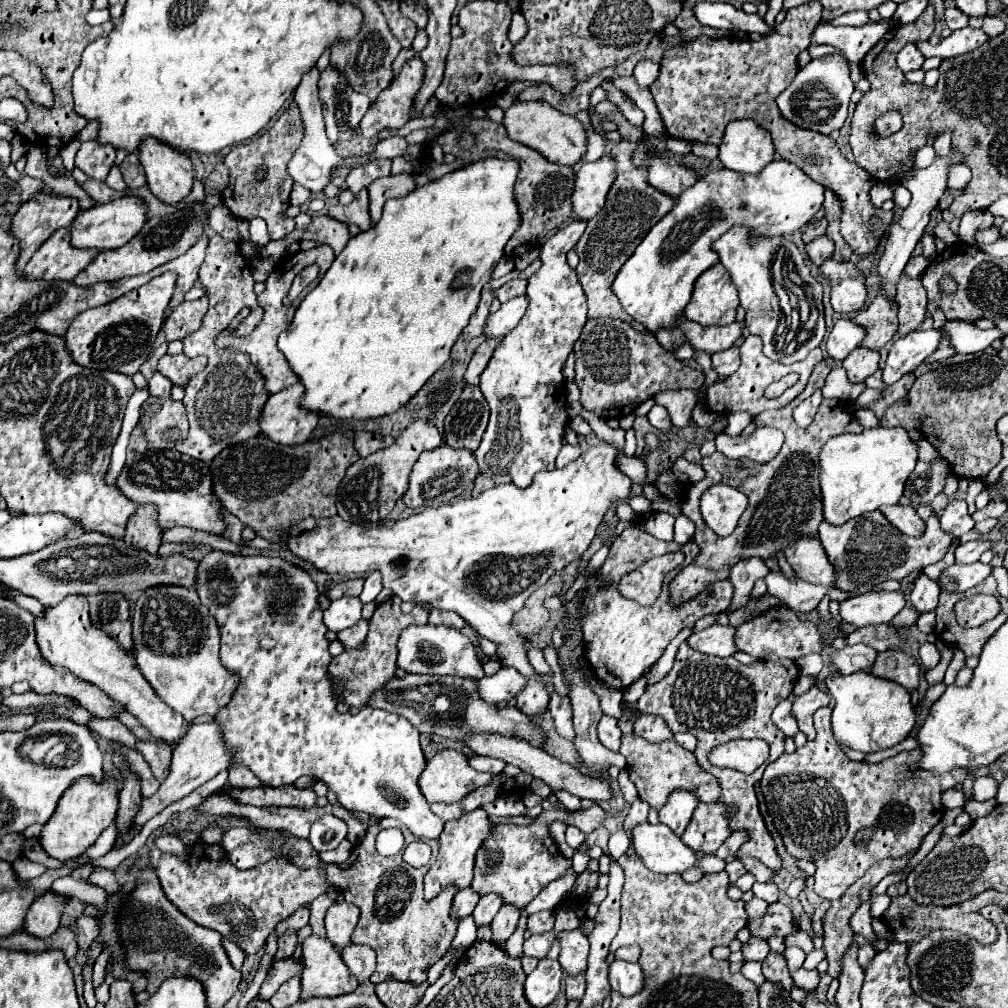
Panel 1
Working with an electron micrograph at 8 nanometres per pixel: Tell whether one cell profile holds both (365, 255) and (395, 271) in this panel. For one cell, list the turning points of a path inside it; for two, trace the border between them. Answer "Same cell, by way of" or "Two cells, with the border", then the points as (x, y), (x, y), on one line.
Same cell, by way of (376, 250)

